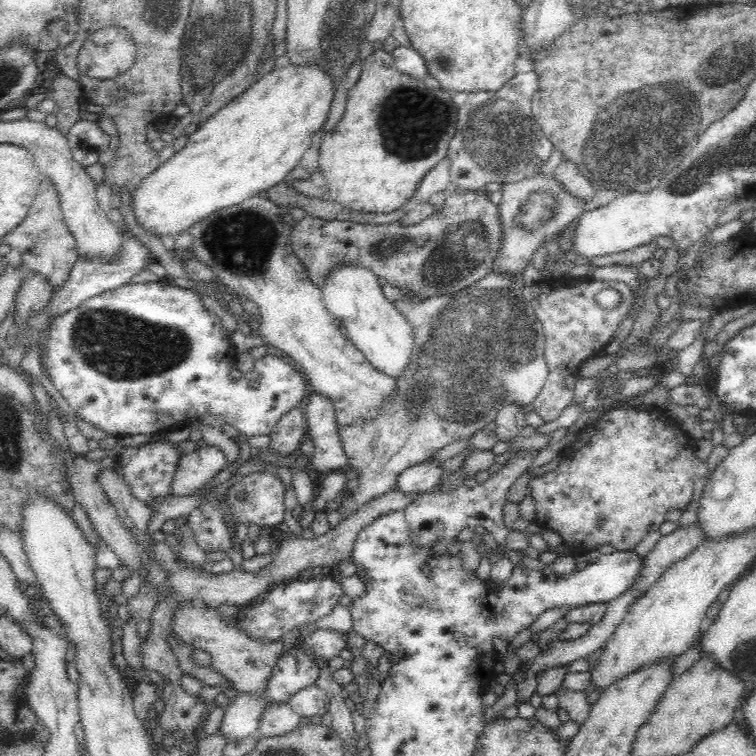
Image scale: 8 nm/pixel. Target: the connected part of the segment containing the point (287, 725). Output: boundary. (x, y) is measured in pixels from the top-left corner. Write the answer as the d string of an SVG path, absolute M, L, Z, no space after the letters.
M266 702L268 706L262 710L258 720L258 738L275 737L295 731L303 723L303 718L291 710L286 702Z

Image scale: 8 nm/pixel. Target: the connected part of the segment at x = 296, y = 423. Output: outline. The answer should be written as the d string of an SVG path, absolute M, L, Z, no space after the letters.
M292 406L286 414L282 414L268 435L272 439L268 450L283 456L298 452L301 443L306 440L306 428L302 406Z

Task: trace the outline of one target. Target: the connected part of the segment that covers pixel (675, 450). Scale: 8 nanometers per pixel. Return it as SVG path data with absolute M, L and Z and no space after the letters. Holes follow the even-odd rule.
M654 406L647 410L643 407L629 409L628 407L623 407L609 409L609 411L603 410L602 415L596 419L594 423L584 427L576 435L576 440L568 444L557 469L551 472L545 472L541 476L529 480L526 494L530 495L535 501L537 517L534 522L542 526L542 529L552 529L554 532L560 534L564 544L568 546L572 552L574 552L574 550L594 550L597 549L600 544L611 544L616 551L630 551L646 534L657 531L658 528L660 528L660 524L664 522L664 516L666 516L670 510L687 510L686 508L688 508L689 502L692 501L694 484L696 484L698 480L708 477L710 470L708 469L708 463L698 459L695 455L696 440L684 432L675 419L662 420L662 418L660 418L660 412L662 412L662 410ZM598 520L604 520L604 522L606 522L605 526L602 526L602 528L596 526Z

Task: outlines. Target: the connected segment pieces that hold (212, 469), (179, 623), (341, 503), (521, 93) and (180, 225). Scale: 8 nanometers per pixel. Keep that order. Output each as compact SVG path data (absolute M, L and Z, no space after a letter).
M209 445L194 452L182 454L176 462L170 491L174 496L190 496L199 488L204 488L224 466L224 454Z
M184 600L176 604L170 632L192 650L209 652L213 669L230 681L240 693L256 695L263 699L263 690L282 654L282 639L271 643L254 641L242 635L242 631L234 627L234 624L223 620L217 609L197 600Z
M490 271L483 279L475 282L466 290L458 292L458 294L450 294L448 296L434 296L428 300L419 303L411 303L407 300L392 301L394 307L408 320L408 323L414 327L414 350L412 350L412 360L404 372L404 376L400 376L400 380L396 380L393 395L381 406L379 415L371 421L362 421L362 424L356 426L338 427L338 435L346 453L346 470L349 475L356 479L356 486L353 490L344 491L336 497L338 501L335 512L342 516L342 519L352 516L360 507L368 504L373 498L383 495L385 492L392 490L396 484L396 478L402 474L403 470L408 467L423 463L432 454L438 452L444 446L454 443L455 441L468 439L478 430L485 429L487 423L495 420L496 412L503 406L509 404L527 405L538 396L543 384L549 374L549 369L544 357L546 348L546 340L544 335L544 326L538 321L535 311L528 304L525 297L525 282L521 274L505 274L505 272Z
M534 70L524 72L522 74L514 75L508 82L506 82L503 88L500 88L500 90L479 91L470 93L465 103L458 108L457 131L455 132L453 139L450 141L447 157L451 161L450 180L451 182L454 182L456 186L458 186L460 191L481 192L483 191L483 186L485 184L488 184L488 182L500 182L500 184L503 184L506 182L519 181L524 177L533 177L534 175L537 175L539 173L538 168L548 160L548 157L551 155L551 152L553 151L553 144L544 136L541 127L537 123L536 115L533 113L533 110L531 109L534 94L538 92L539 86L539 76L535 73Z
M288 65L272 69L260 80L254 80L250 88L232 99L216 114L207 118L200 127L188 134L184 147L174 152L154 172L150 172L132 193L132 208L138 227L149 235L162 238L188 233L189 228L213 215L216 211L231 207L265 192L288 178L288 173L310 149L316 133L326 122L330 102L335 95L328 71L316 65Z

